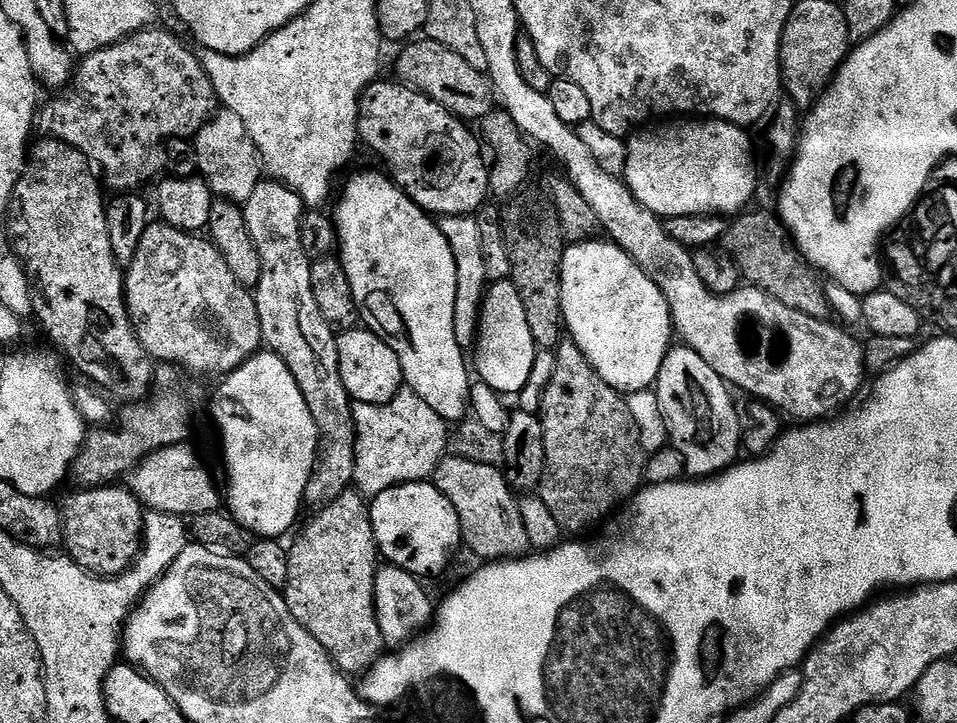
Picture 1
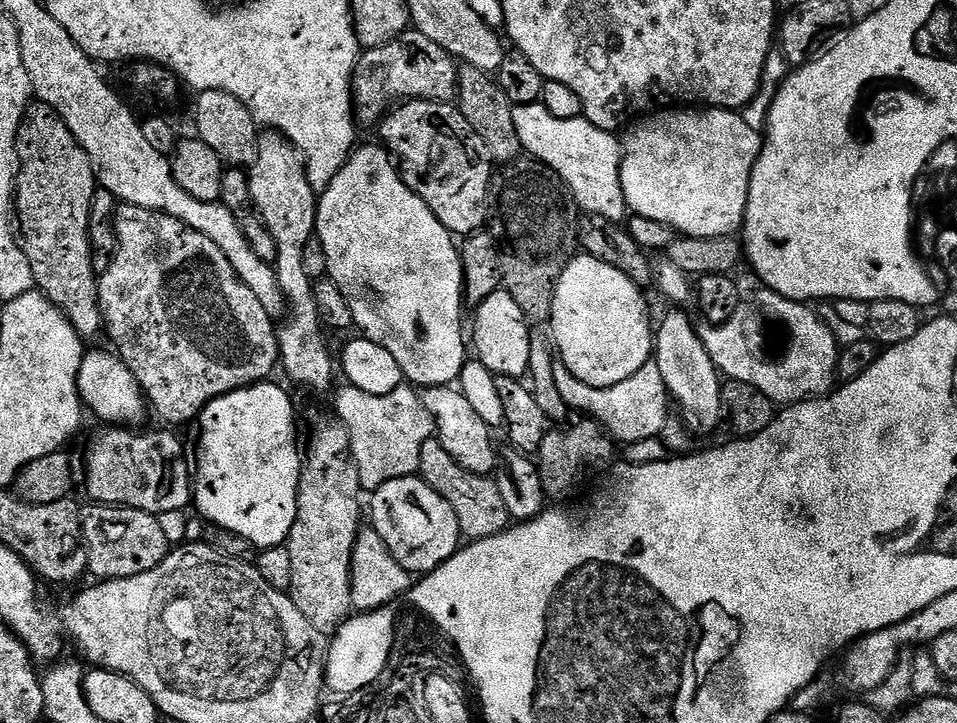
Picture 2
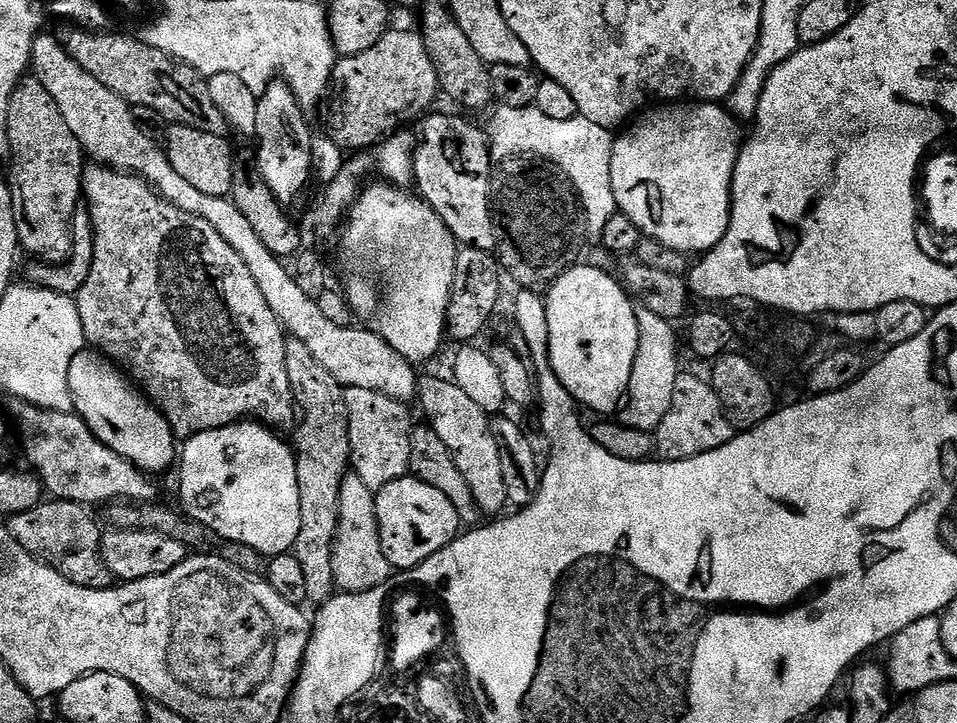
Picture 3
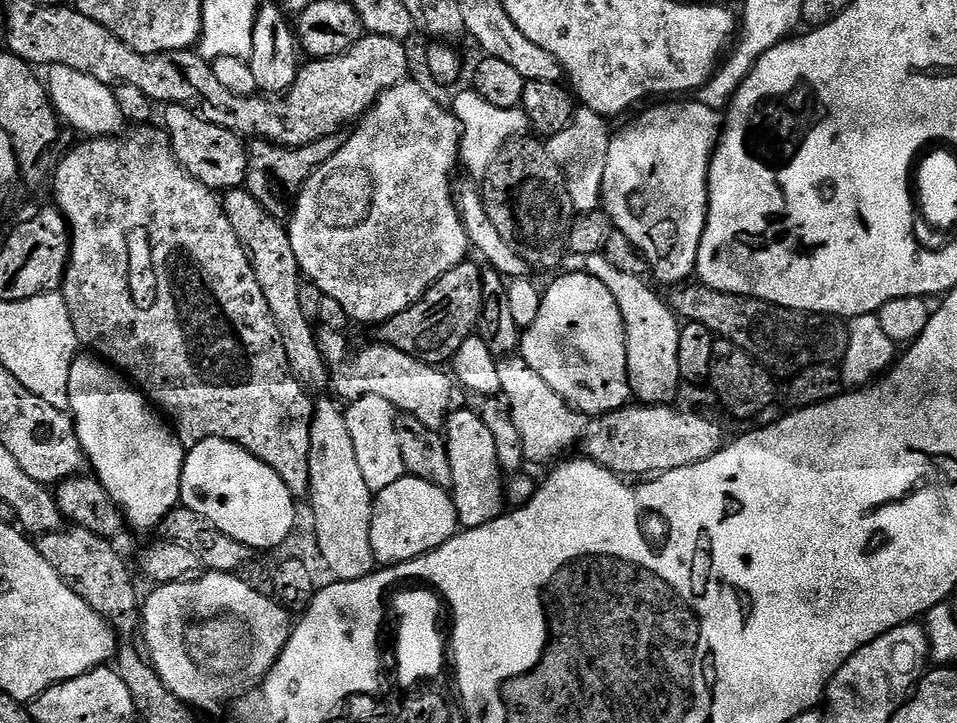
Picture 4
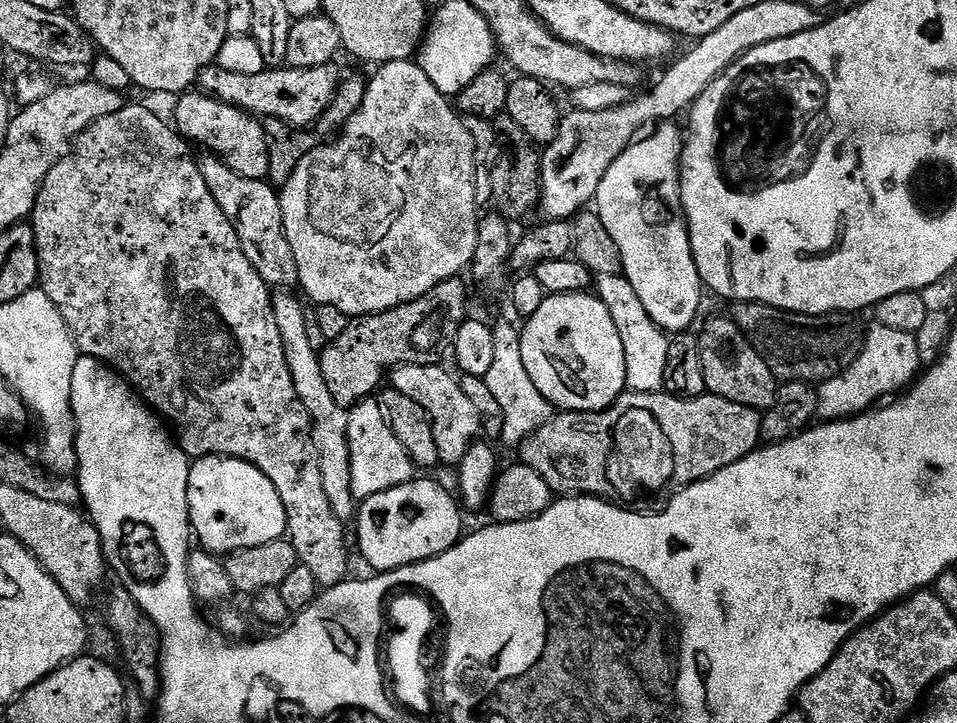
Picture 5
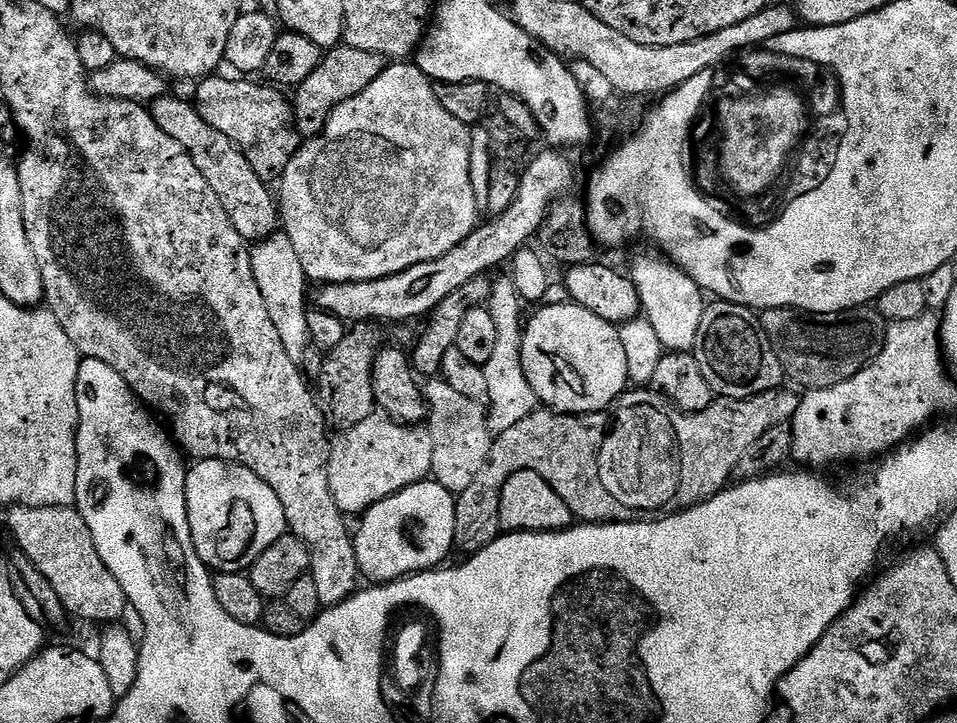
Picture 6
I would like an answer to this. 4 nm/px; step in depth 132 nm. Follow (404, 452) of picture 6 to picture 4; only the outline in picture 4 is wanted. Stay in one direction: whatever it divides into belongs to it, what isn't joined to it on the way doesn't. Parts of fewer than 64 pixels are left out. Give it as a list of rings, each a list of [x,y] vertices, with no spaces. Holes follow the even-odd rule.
[[[361,396],[347,405],[344,414],[346,426],[350,429],[350,439],[354,441],[354,454],[358,457],[362,478],[366,478],[366,486],[370,486],[374,494],[386,490],[386,486],[394,486],[394,482],[406,475],[402,446],[398,446],[397,415],[397,408],[381,396]]]

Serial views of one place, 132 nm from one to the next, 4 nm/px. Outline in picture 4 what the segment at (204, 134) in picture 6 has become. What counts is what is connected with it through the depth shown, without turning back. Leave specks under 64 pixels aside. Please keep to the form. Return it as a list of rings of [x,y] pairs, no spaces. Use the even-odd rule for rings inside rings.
[[[247,187],[225,191],[222,203],[226,218],[230,218],[230,226],[234,226],[234,234],[238,234],[244,253],[252,263],[258,286],[262,286],[266,306],[270,306],[270,314],[278,326],[278,334],[282,338],[288,367],[292,369],[293,376],[305,389],[327,389],[330,384],[330,369],[320,349],[317,329],[314,324],[312,329],[312,324],[304,313],[304,300],[300,297],[302,273],[298,258],[294,258],[294,246],[290,246],[287,227],[277,217],[269,214],[262,202],[248,193]]]

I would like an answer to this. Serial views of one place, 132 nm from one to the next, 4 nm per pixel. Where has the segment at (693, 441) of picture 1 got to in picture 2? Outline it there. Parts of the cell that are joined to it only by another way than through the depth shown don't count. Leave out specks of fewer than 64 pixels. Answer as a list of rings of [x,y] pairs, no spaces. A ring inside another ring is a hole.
[[[684,310],[672,311],[676,312],[666,313],[664,321],[657,323],[653,343],[654,362],[662,373],[662,378],[666,382],[669,395],[675,403],[677,401],[680,404],[682,410],[680,414],[688,430],[696,434],[697,432],[708,432],[717,426],[720,416],[722,420],[724,414],[722,378],[713,366],[708,351],[705,350],[697,327],[688,321],[688,316],[684,313]]]

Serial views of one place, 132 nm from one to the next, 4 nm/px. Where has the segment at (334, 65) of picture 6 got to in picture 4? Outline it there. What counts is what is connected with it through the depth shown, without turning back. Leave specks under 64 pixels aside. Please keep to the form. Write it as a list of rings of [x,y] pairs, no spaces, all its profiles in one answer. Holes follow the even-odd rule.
[[[343,131],[330,134],[326,138],[318,138],[318,142],[310,142],[301,148],[286,148],[283,144],[273,144],[270,140],[253,139],[248,149],[248,193],[277,218],[291,217],[293,205],[304,184],[322,165],[330,162],[338,150],[342,150],[346,139]]]

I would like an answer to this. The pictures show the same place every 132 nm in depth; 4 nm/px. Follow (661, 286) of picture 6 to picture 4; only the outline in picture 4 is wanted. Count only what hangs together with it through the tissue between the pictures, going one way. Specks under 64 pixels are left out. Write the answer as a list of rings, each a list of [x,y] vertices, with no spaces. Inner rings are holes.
[[[696,98],[657,103],[657,108],[615,133],[604,167],[603,211],[612,219],[613,229],[638,246],[657,285],[680,286],[695,273],[698,246],[708,221],[708,168],[722,120],[716,117],[717,109],[692,99]]]

